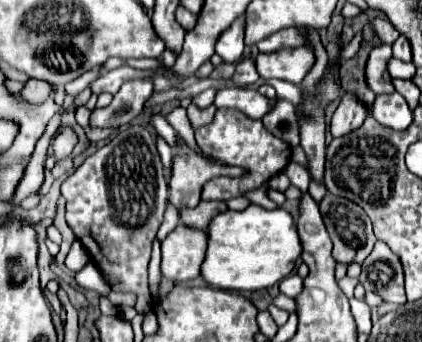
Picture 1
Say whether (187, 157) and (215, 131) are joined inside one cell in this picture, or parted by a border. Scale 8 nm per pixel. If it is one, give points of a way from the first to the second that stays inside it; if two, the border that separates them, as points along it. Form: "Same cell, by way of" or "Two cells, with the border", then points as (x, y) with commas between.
Two cells, with the border (199, 150), (205, 155), (215, 159), (216, 161), (219, 161), (220, 163), (223, 163), (224, 165), (232, 166)

